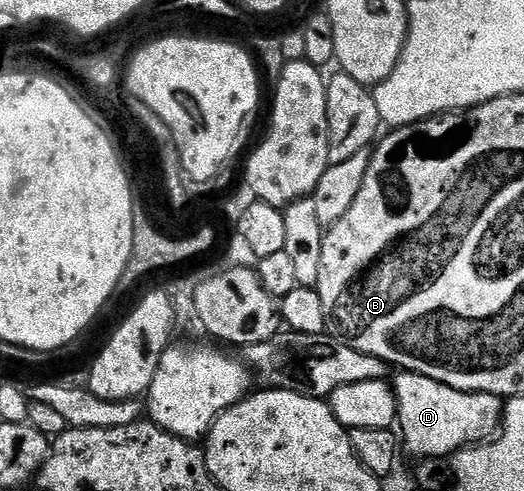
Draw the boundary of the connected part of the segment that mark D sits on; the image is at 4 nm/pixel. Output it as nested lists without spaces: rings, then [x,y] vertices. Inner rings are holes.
[[[410,371],[393,378],[392,388],[398,400],[397,428],[400,441],[414,459],[449,458],[460,449],[485,442],[499,432],[502,423],[503,398],[491,393],[465,393],[448,387],[424,373]]]

